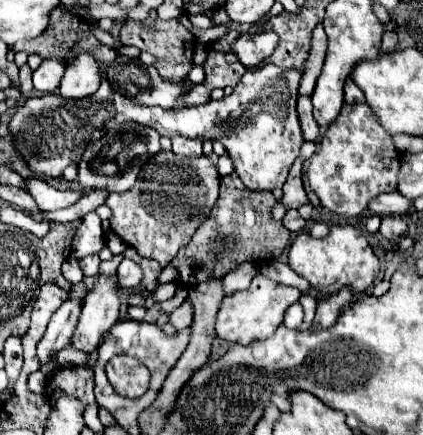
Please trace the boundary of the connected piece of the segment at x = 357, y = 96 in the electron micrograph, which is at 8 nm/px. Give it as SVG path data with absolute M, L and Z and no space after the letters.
M353 79L345 81L345 103L363 103L365 95L363 91L353 83Z

